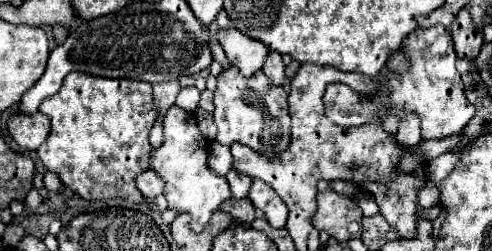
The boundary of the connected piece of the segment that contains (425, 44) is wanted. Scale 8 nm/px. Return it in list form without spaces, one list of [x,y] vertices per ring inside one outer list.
[[[429,27],[409,33],[401,51],[409,59],[409,67],[403,73],[385,69],[387,83],[377,83],[373,95],[359,95],[343,83],[331,83],[325,89],[323,103],[325,115],[339,127],[361,127],[383,121],[385,115],[397,115],[403,119],[407,113],[417,113],[421,119],[421,139],[445,139],[459,133],[475,115],[475,107],[467,101],[461,87],[461,75],[455,69],[457,55],[453,51],[453,39],[449,39],[447,27]]]

